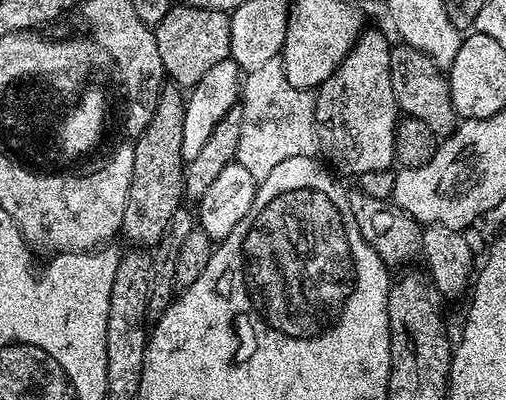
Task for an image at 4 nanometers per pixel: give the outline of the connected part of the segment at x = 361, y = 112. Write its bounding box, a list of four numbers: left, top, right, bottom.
[315,30,401,177]

